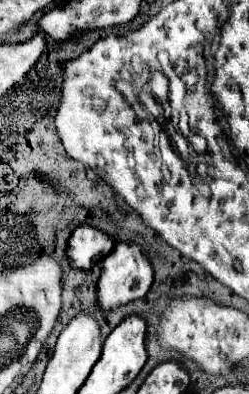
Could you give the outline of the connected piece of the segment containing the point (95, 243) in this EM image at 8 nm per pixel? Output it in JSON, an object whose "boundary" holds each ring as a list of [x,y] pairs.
{"boundary":[[[81,225],[69,239],[69,259],[79,269],[91,269],[103,261],[115,247],[115,241],[93,225]]]}

